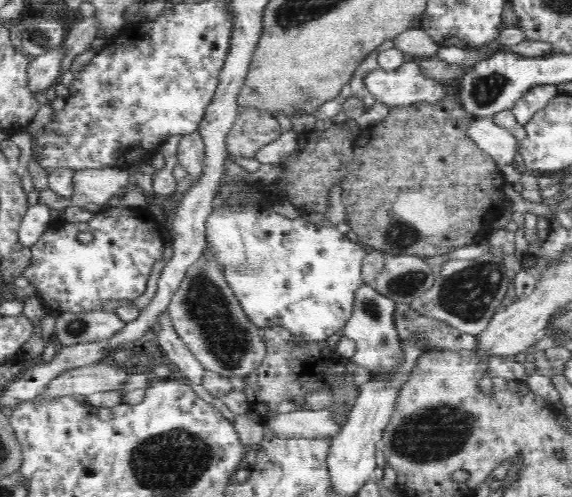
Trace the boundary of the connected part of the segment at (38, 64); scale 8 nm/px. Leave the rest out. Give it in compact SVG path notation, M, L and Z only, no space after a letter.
M63 41L60 46L51 51L31 58L27 67L27 86L33 96L54 86L59 81L59 69L61 69L61 61L65 59L65 55L67 55L67 50Z

